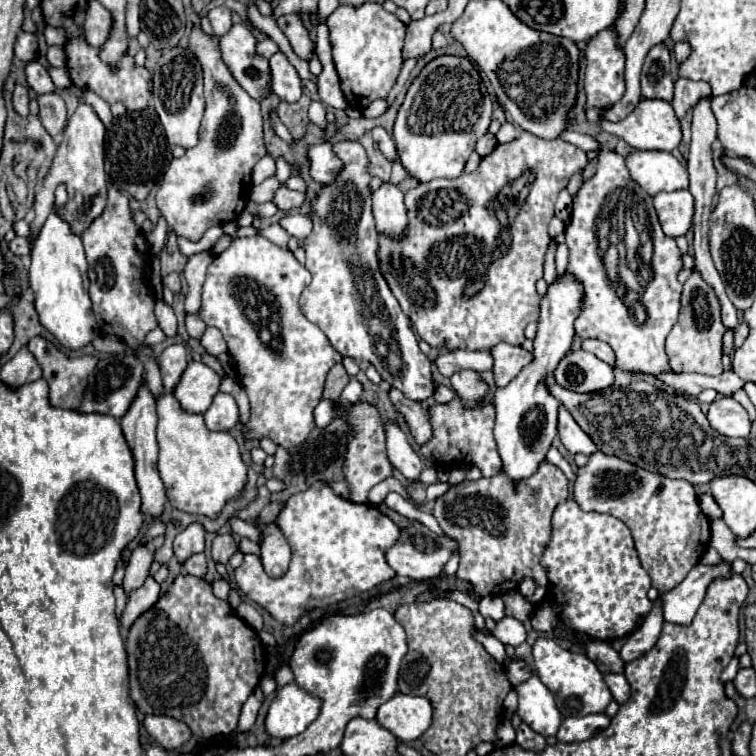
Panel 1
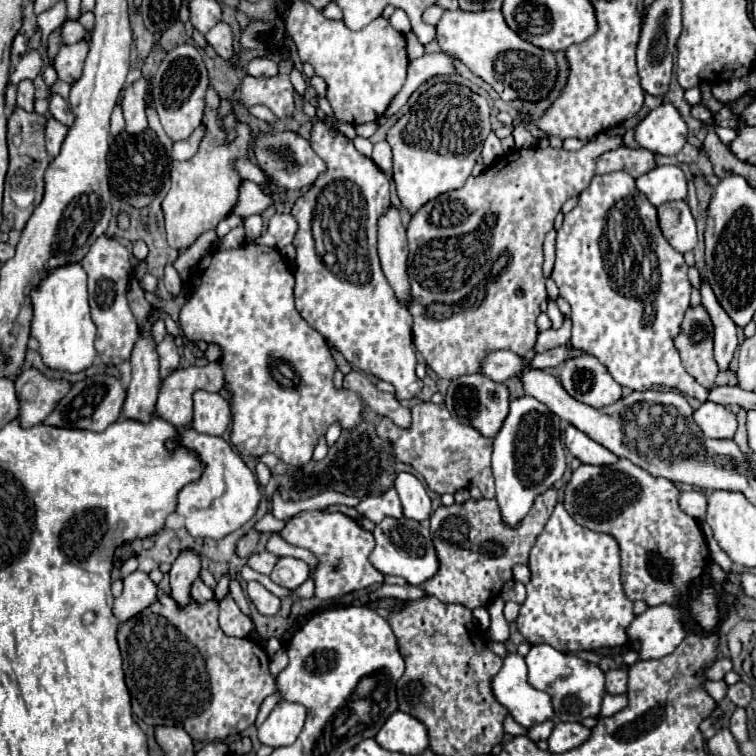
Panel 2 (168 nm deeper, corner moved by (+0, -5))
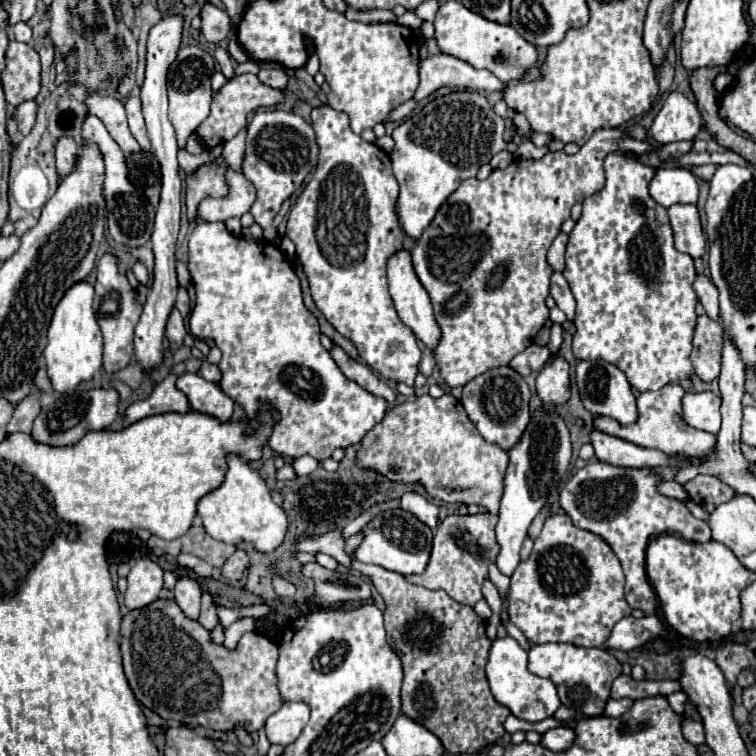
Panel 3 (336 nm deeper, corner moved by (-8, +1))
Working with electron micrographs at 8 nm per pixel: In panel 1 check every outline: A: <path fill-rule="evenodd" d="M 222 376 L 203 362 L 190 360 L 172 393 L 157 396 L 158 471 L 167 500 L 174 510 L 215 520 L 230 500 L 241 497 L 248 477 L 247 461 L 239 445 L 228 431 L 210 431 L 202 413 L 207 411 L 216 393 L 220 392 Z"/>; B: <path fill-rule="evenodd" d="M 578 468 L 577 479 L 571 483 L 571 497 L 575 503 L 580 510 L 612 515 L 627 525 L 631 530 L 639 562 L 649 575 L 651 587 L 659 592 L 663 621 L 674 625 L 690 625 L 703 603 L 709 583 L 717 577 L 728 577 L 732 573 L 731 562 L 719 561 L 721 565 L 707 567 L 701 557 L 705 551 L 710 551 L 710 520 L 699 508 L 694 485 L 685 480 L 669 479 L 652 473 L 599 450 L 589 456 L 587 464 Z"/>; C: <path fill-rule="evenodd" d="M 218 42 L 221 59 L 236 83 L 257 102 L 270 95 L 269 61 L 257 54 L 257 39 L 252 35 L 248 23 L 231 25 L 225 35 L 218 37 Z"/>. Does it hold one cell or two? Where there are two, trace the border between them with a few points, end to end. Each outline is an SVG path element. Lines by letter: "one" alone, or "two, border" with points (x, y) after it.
A: two, border (172, 393), (185, 410), (201, 414)
B: two, border (703, 561), (700, 561), (673, 589), (659, 594)
C: one

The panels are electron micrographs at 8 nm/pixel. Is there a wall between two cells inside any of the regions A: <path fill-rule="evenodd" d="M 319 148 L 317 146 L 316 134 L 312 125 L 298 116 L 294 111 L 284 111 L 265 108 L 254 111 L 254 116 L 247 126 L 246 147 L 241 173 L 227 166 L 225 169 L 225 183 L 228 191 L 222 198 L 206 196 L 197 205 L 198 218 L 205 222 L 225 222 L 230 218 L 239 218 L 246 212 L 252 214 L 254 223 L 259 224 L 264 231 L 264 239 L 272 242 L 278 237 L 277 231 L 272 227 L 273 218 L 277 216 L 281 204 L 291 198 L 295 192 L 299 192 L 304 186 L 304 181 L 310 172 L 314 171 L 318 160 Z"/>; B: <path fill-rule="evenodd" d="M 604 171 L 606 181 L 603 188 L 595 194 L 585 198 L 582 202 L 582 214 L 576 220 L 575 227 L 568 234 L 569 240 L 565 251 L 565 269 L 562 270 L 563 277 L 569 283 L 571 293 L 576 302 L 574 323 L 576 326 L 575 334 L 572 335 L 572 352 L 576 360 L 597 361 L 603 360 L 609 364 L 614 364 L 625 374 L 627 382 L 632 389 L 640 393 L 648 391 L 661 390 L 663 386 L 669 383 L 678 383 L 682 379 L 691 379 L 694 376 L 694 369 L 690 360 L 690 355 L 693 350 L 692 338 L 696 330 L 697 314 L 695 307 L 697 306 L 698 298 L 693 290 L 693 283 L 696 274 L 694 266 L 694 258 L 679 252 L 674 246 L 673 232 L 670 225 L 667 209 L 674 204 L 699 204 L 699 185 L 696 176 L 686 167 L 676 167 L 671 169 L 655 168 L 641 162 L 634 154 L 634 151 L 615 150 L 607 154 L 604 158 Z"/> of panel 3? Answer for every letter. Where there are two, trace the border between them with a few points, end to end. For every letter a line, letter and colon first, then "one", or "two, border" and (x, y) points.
A: two, border (241, 172), (256, 193), (248, 209), (249, 211)
B: two, border (658, 168), (648, 184), (648, 192), (666, 209)

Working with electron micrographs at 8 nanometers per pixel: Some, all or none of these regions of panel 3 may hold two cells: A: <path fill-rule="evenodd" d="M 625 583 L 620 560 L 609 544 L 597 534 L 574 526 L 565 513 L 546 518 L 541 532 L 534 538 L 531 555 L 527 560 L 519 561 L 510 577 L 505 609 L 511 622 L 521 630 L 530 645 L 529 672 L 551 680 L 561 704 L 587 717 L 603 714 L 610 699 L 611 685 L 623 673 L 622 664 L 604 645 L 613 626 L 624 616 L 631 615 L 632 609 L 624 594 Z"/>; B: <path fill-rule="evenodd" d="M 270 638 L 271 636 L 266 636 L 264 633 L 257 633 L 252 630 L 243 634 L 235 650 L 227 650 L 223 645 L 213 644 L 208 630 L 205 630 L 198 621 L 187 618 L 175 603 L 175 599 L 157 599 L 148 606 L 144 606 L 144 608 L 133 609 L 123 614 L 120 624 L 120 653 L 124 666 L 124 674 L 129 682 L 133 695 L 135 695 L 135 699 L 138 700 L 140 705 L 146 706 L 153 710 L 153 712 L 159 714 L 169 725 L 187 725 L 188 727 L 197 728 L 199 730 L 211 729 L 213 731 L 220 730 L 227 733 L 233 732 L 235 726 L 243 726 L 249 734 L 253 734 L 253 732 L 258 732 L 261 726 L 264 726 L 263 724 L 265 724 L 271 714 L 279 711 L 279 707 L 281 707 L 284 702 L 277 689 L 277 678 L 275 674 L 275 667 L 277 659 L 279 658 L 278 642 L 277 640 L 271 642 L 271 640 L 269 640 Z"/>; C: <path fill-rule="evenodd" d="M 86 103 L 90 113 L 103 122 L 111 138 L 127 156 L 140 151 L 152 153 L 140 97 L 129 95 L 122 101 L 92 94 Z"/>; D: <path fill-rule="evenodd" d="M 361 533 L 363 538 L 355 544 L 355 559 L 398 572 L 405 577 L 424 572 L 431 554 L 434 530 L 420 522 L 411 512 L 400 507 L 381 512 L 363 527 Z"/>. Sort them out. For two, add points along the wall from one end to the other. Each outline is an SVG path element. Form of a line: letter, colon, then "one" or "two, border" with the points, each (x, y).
A: two, border (530, 646), (547, 641), (566, 641), (584, 647), (603, 647)
B: one
C: two, border (124, 101), (123, 106), (130, 134), (141, 150)
D: one

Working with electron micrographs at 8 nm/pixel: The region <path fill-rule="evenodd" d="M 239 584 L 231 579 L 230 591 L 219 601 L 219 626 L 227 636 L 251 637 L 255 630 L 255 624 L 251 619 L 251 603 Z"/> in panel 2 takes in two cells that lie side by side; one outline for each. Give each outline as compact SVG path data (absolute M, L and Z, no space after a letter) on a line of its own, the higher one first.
M234 579L230 580L229 589L231 597L235 599L237 606L239 606L239 609L243 612L243 614L252 617L250 609L251 603L248 601L248 595L246 595L246 592L241 589L242 587L239 584L240 583Z
M230 591L219 601L219 626L227 636L251 637L255 624L251 617L243 614Z

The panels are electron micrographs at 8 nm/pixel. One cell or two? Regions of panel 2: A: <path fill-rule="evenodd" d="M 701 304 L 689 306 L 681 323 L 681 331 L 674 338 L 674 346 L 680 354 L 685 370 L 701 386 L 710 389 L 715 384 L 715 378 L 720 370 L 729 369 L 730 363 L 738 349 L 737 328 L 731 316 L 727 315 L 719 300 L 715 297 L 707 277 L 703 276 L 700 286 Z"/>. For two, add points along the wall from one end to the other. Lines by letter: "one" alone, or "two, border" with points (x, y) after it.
A: two, border (701, 303), (712, 321), (713, 356), (715, 363), (720, 369)

